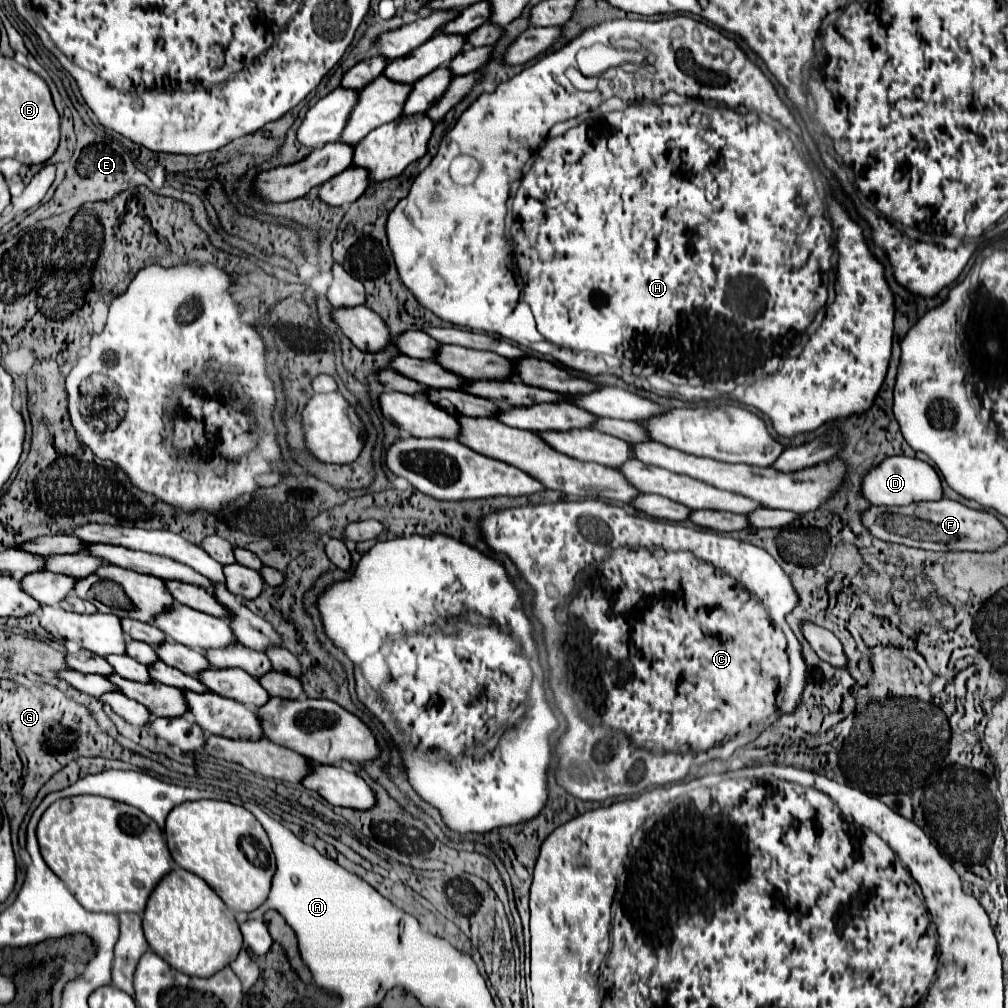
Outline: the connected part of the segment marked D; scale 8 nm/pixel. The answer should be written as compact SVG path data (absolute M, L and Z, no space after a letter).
M889 456L881 464L873 466L861 480L861 496L869 504L883 506L905 506L921 500L941 500L943 490L937 472L923 460L907 456Z

